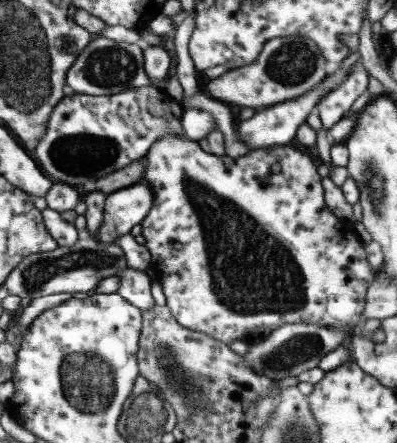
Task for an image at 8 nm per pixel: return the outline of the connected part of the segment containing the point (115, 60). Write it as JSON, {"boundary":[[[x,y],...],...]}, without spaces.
{"boundary":[[[94,36],[81,51],[73,66],[67,70],[66,83],[71,94],[111,96],[145,86],[152,86],[144,67],[144,54],[140,44],[114,41],[107,37]]]}

